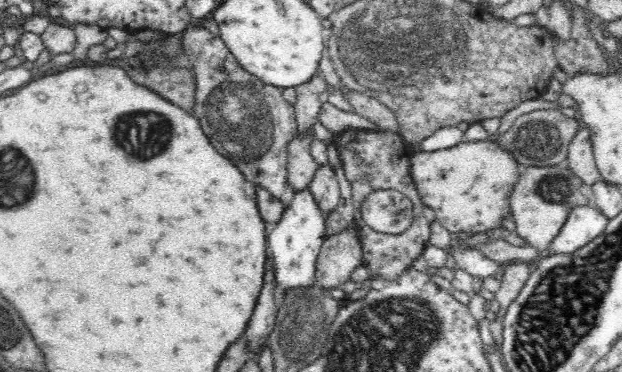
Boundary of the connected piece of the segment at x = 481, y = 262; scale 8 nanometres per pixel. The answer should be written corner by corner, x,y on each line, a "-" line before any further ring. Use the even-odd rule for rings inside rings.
452,249
457,267
463,269
472,278
472,292
480,296
482,293
482,281
486,277
493,277
499,270
501,263
484,257
479,251
475,249
464,249
464,251
457,251

